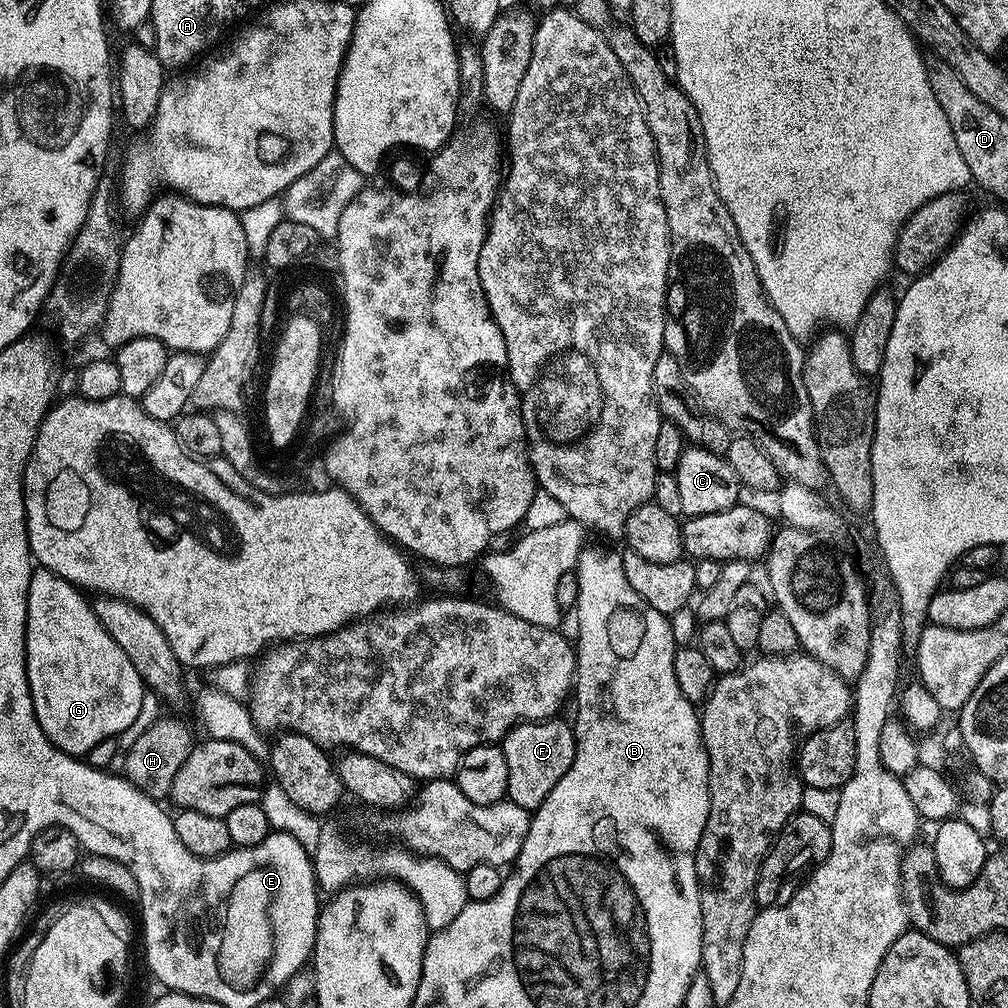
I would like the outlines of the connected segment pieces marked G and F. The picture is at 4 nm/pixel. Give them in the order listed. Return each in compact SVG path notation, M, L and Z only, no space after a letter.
M37 567L30 578L28 621L24 635L24 653L28 655L28 685L34 710L46 738L67 756L87 757L98 742L119 736L138 717L146 691L144 679L126 658L126 650L106 634L94 614L89 597L66 578L48 568Z
M560 719L526 720L513 724L505 734L502 747L506 754L507 799L511 803L529 810L542 806L546 794L558 786L558 778L570 770L576 753L576 736L572 724Z

